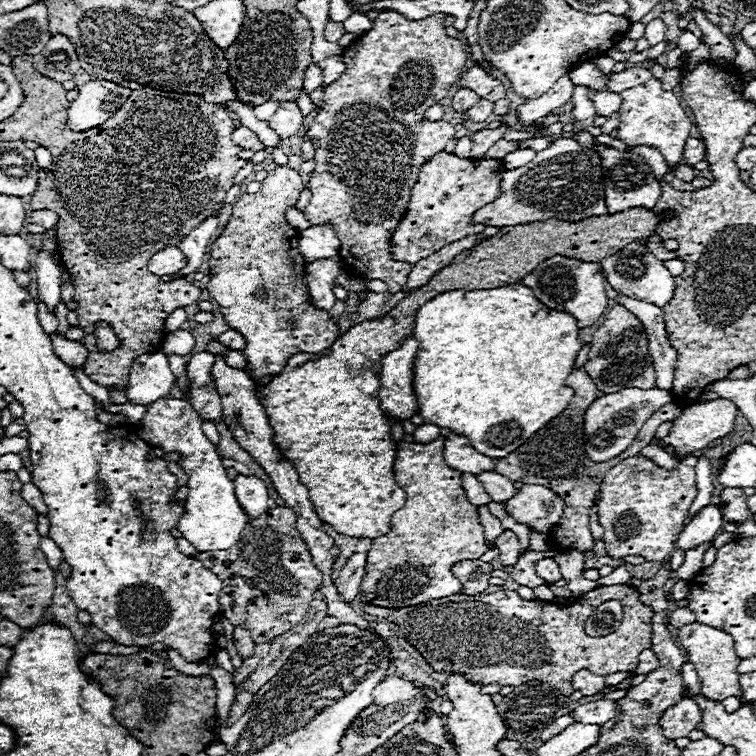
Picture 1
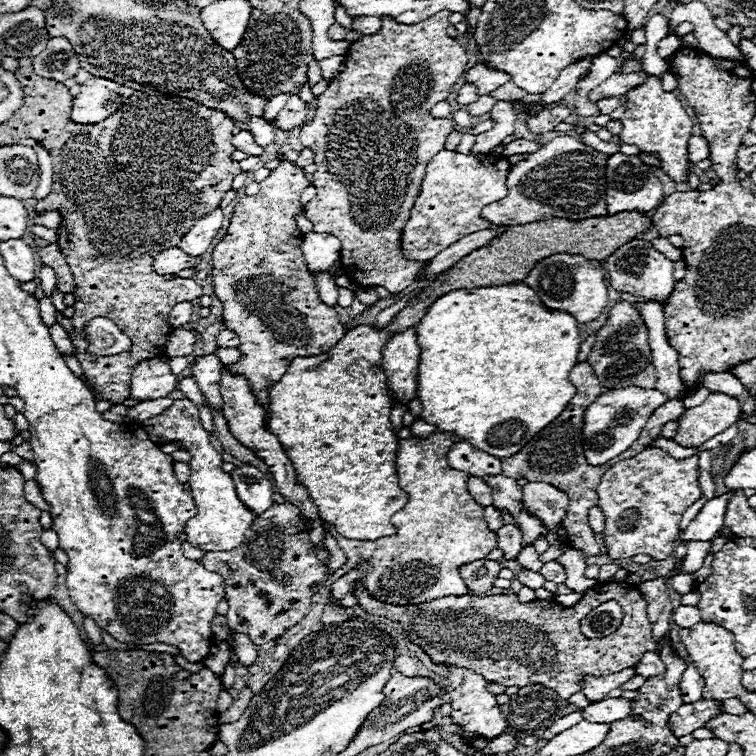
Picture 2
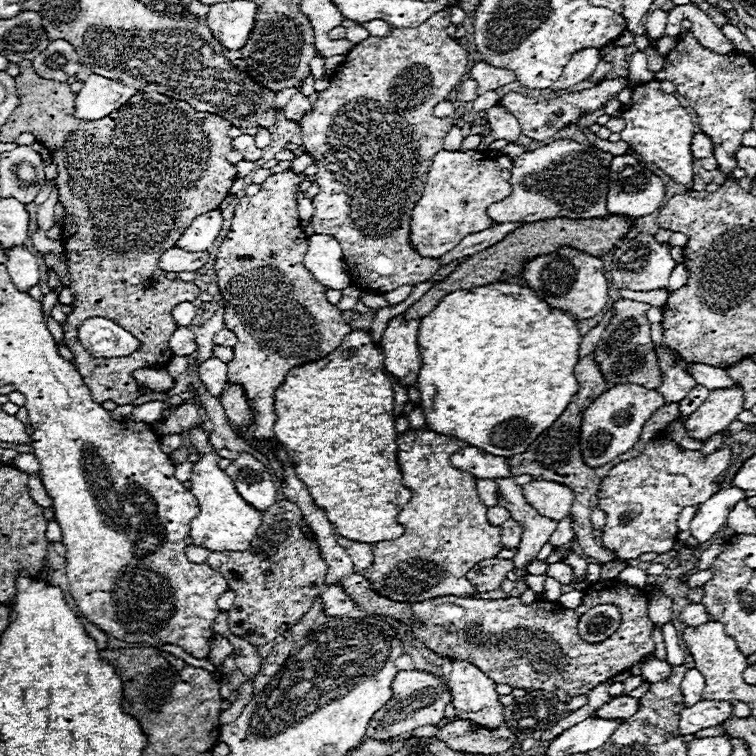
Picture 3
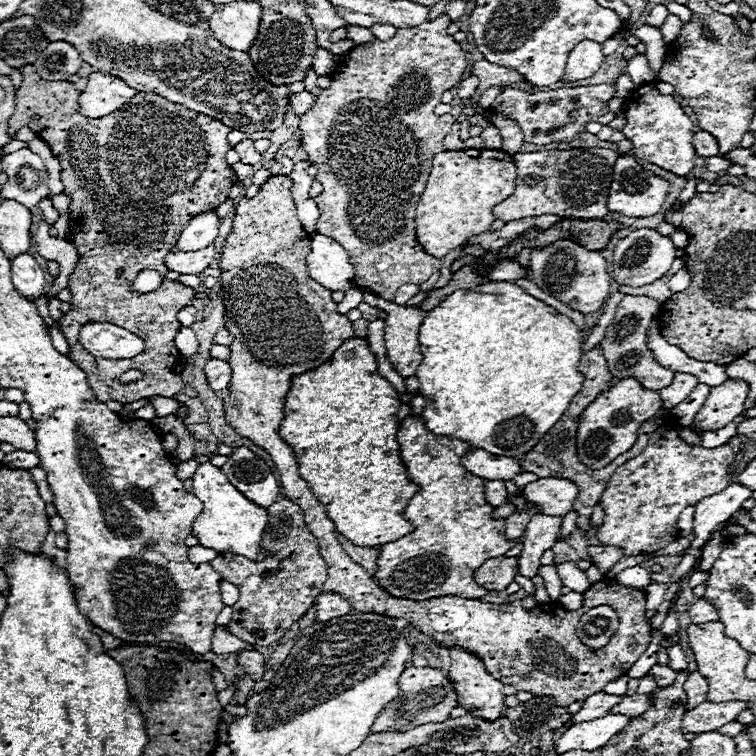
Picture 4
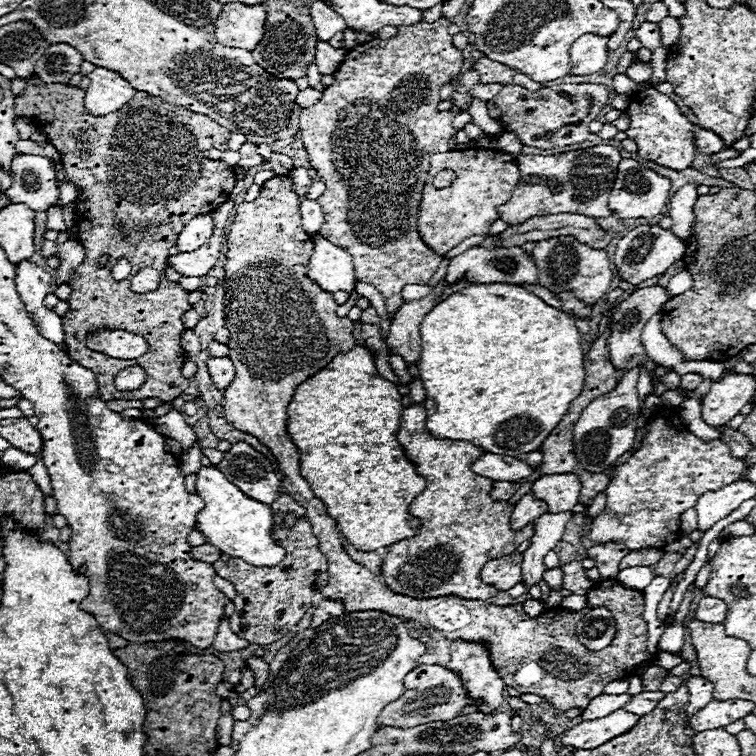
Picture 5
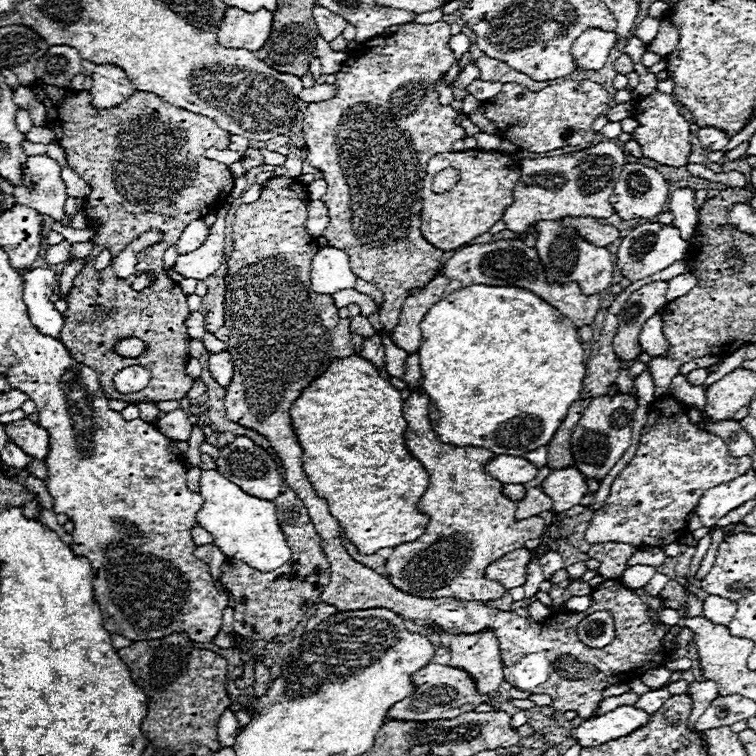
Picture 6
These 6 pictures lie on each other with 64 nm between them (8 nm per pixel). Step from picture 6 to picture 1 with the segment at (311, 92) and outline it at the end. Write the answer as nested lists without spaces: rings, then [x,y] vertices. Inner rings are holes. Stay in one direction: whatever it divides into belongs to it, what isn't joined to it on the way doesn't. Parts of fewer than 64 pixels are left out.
[[[282,102],[282,106],[268,120],[268,124],[284,140],[284,138],[290,138],[292,134],[296,134],[300,130],[302,120],[304,120],[304,116],[302,116],[296,102]]]

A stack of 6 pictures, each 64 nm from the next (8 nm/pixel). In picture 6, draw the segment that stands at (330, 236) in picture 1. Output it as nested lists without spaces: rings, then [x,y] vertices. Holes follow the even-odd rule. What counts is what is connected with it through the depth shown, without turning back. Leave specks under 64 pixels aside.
[[[318,248],[312,260],[310,280],[314,292],[334,294],[346,288],[354,288],[356,276],[344,252],[340,252],[338,248]]]

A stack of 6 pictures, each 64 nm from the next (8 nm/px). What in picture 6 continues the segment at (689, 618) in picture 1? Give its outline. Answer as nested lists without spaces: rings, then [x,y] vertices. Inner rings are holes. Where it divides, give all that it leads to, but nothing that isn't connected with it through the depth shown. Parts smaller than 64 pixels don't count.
[[[708,596],[704,600],[704,616],[716,624],[728,626],[736,614],[736,602],[720,598],[720,596]]]

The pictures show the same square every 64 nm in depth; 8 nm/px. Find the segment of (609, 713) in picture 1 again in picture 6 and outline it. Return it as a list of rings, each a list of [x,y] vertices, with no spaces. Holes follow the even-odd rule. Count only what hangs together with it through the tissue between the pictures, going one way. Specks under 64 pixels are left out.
[[[650,690],[650,692],[646,692],[646,694],[640,696],[640,700],[636,702],[636,706],[638,708],[644,708],[648,712],[656,712],[656,710],[662,708],[662,704],[668,698],[672,698],[672,694],[668,690]]]

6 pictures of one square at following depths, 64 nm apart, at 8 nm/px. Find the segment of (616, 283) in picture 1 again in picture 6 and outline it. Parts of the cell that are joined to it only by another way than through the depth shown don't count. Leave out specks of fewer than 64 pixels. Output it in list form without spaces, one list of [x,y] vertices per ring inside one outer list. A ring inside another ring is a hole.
[[[646,222],[642,226],[632,228],[632,232],[622,238],[622,244],[616,252],[616,264],[630,282],[642,280],[658,270],[668,268],[676,260],[682,260],[688,252],[688,242],[680,236],[680,230],[674,224],[660,224],[660,222]]]

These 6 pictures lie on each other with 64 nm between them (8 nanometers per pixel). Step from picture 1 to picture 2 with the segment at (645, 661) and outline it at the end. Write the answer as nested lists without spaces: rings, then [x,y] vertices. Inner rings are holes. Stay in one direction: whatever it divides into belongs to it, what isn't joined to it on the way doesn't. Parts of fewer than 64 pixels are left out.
[[[646,652],[644,658],[640,660],[640,664],[636,664],[636,674],[644,676],[644,678],[658,676],[664,670],[666,670],[666,664],[660,660],[660,656],[656,656],[656,652]]]

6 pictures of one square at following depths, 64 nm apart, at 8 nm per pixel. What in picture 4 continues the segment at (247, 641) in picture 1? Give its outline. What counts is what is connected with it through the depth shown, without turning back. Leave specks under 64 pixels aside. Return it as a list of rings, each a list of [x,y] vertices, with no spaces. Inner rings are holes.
[[[244,650],[244,652],[240,652],[240,660],[238,662],[244,668],[244,672],[248,672],[252,676],[252,680],[256,680],[256,682],[266,672],[266,662],[264,662],[262,654],[256,652],[256,650]]]

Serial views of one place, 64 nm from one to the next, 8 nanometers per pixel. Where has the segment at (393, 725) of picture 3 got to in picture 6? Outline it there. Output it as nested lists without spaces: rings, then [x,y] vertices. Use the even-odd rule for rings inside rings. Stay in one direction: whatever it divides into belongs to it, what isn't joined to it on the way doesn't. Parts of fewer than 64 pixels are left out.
[[[428,664],[416,676],[412,676],[412,680],[416,684],[416,692],[412,692],[412,696],[408,696],[408,700],[400,700],[400,704],[396,704],[396,708],[388,710],[388,720],[418,720],[418,722],[450,720],[464,712],[474,712],[476,706],[490,702],[490,698],[486,694],[478,692],[474,678],[462,668]]]

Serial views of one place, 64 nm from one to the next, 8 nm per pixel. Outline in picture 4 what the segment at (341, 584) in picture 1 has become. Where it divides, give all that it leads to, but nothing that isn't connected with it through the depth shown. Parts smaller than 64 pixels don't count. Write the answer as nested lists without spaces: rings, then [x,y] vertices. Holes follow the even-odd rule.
[[[320,594],[318,596],[318,612],[316,612],[318,622],[326,622],[332,618],[350,614],[350,612],[352,612],[352,606],[342,596],[336,596],[336,594]]]

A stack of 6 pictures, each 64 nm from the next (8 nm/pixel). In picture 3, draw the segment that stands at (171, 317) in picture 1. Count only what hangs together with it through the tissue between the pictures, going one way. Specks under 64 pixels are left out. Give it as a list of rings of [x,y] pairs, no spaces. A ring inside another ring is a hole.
[[[186,302],[182,306],[176,306],[172,312],[178,326],[188,326],[196,316],[196,306],[192,302]]]

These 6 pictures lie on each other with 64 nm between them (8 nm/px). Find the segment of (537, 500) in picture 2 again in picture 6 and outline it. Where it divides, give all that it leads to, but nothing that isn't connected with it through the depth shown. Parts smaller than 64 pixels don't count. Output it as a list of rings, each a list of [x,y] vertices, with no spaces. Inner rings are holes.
[[[560,468],[552,472],[544,482],[542,482],[544,492],[552,496],[554,500],[554,512],[566,512],[572,506],[580,504],[584,494],[588,492],[588,484],[580,470],[576,468]]]

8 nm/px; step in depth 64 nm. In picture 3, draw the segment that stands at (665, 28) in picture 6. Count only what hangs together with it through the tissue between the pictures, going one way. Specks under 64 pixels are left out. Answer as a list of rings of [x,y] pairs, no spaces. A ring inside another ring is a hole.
[[[692,4],[676,6],[674,10],[668,12],[664,36],[678,36],[680,34],[680,22],[684,18],[688,18],[692,22],[692,30],[698,36],[700,44],[712,48],[714,52],[724,52],[724,54],[734,50],[734,44],[716,28],[716,24],[712,24],[708,14],[704,14],[700,8],[696,8]]]

